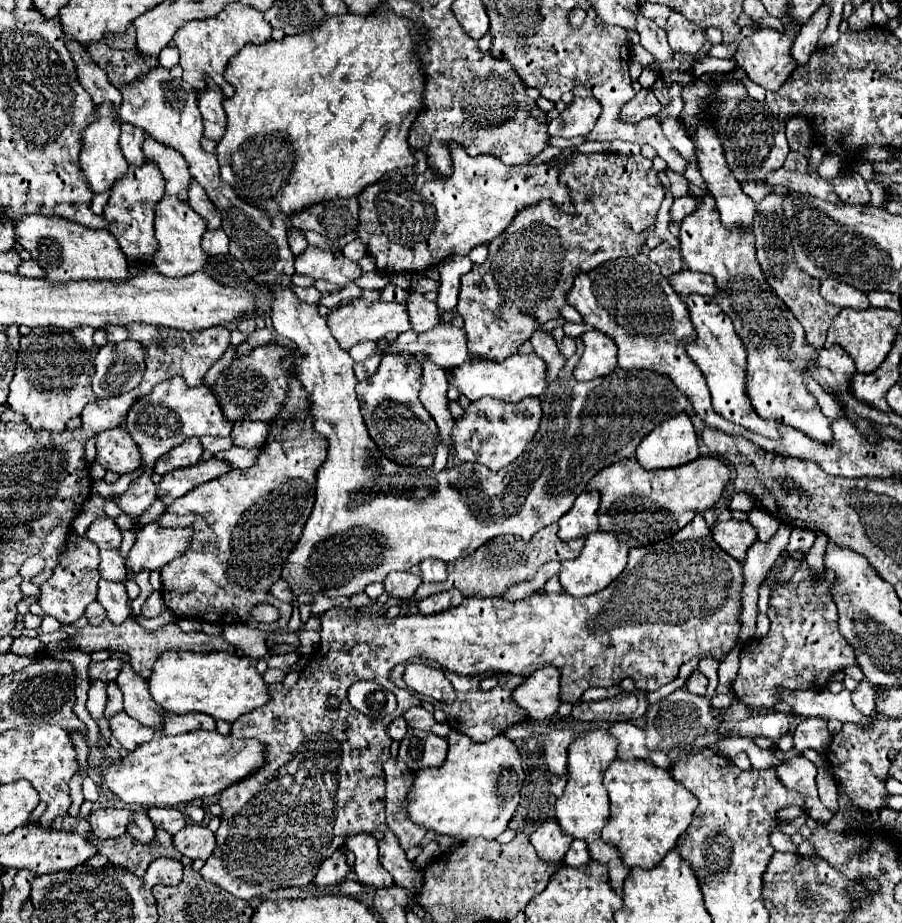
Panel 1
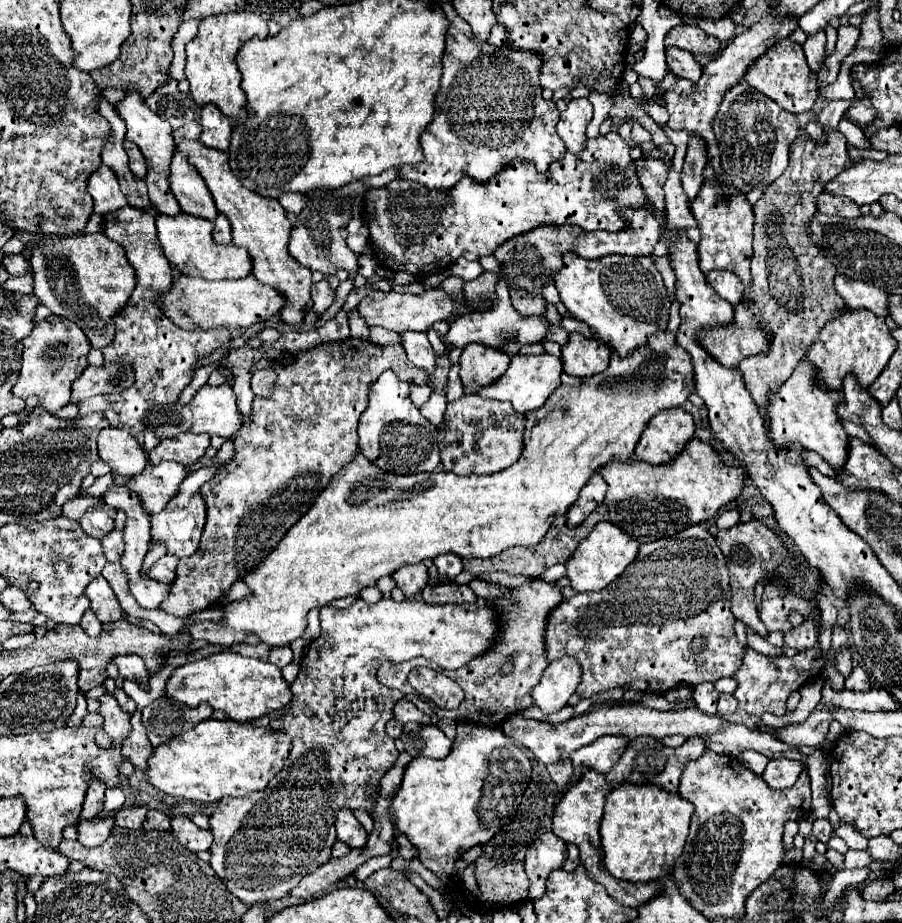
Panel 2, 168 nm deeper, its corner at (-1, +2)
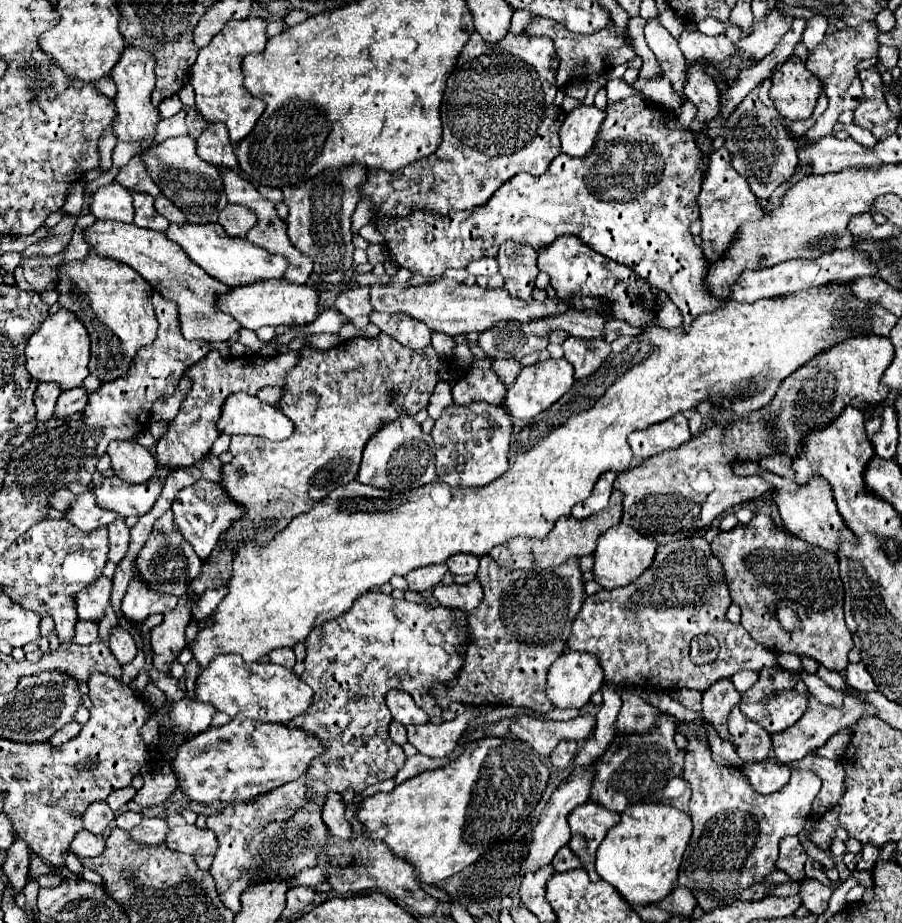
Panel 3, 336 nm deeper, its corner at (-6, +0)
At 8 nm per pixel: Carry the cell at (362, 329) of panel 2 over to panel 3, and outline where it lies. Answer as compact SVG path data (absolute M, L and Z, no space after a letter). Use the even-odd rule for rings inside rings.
M372 312L370 322L406 348L420 350L430 346L430 330L426 330L426 324L414 322L414 318L394 318L392 314Z

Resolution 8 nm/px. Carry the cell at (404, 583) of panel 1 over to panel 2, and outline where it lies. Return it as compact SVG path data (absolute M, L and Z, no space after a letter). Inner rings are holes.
M417 564L417 566L405 566L399 568L393 574L397 586L405 592L407 598L417 596L429 582L429 574L427 574L427 566L425 564Z

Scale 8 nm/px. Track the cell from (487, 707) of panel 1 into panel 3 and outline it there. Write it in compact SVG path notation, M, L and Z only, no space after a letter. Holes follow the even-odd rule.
M490 556L480 558L476 574L484 588L484 598L476 610L468 614L470 624L470 646L466 650L466 664L458 674L456 686L438 684L432 688L436 706L448 710L452 702L468 706L520 706L534 712L550 712L554 706L546 698L546 674L548 668L564 654L570 626L584 602L584 582L578 568L578 560L570 558L564 566L546 570L506 570L500 568Z

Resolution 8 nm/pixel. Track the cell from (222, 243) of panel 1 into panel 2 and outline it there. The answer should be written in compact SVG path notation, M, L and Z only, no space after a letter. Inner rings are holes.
M219 214L217 220L215 220L213 240L215 240L217 244L229 244L229 242L231 242L231 224L229 224L229 220L227 220L223 214Z

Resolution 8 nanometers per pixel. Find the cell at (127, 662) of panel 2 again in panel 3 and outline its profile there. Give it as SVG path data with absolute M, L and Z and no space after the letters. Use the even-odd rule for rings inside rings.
M112 628L112 634L110 634L110 650L112 650L112 654L116 656L116 660L122 666L130 664L136 658L136 654L138 654L138 648L136 648L132 636L124 628Z

